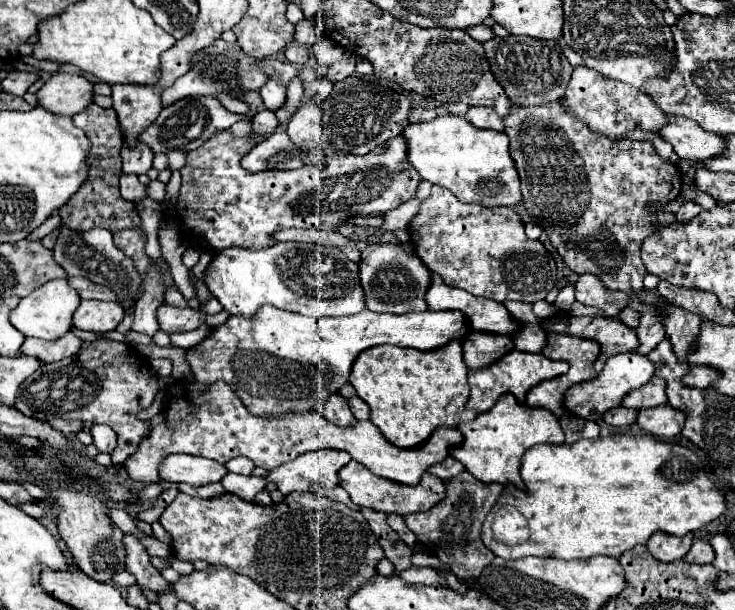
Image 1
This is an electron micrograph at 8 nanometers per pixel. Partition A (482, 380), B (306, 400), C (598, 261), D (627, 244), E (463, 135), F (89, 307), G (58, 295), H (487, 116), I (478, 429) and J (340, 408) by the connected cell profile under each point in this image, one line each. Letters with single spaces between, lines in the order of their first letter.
A
B
C D
E
F
G
H
I
J

